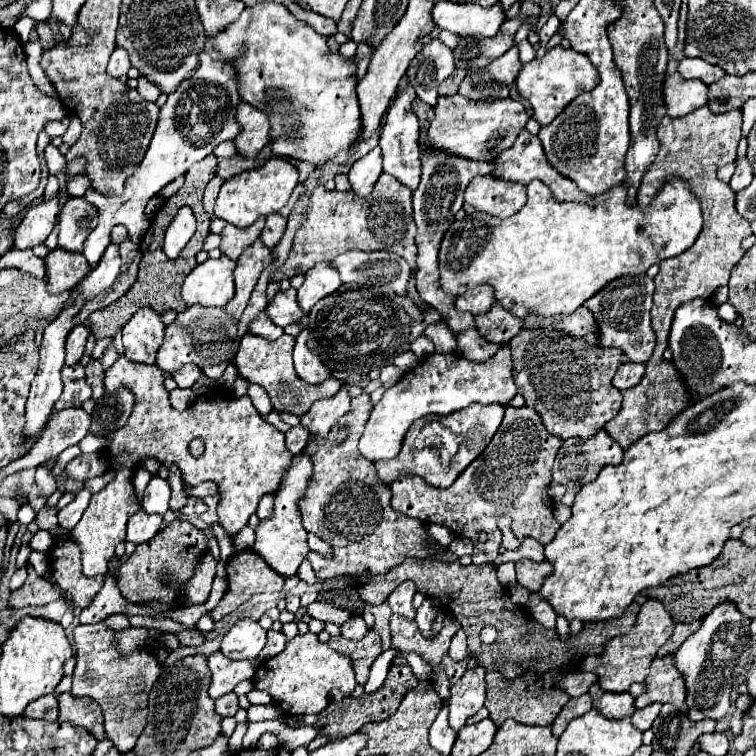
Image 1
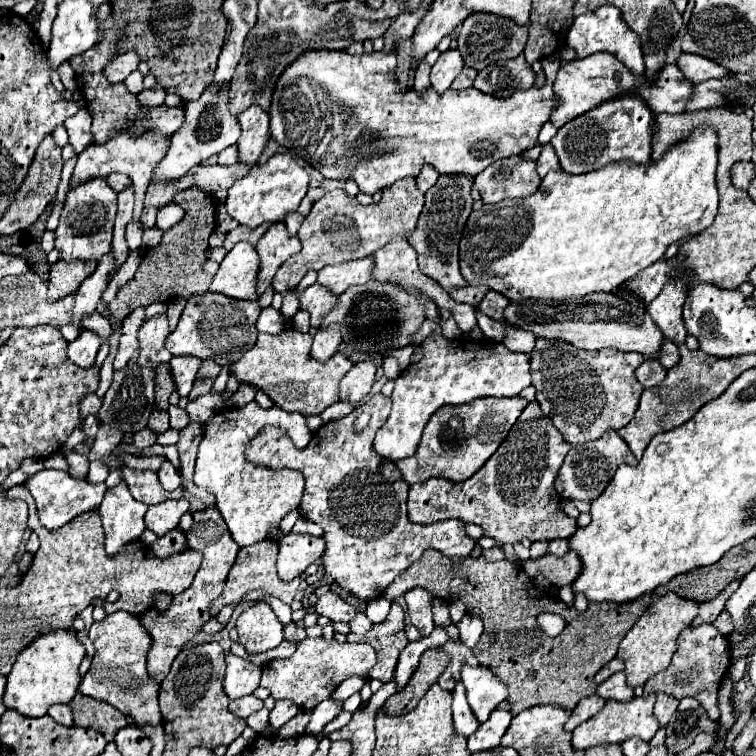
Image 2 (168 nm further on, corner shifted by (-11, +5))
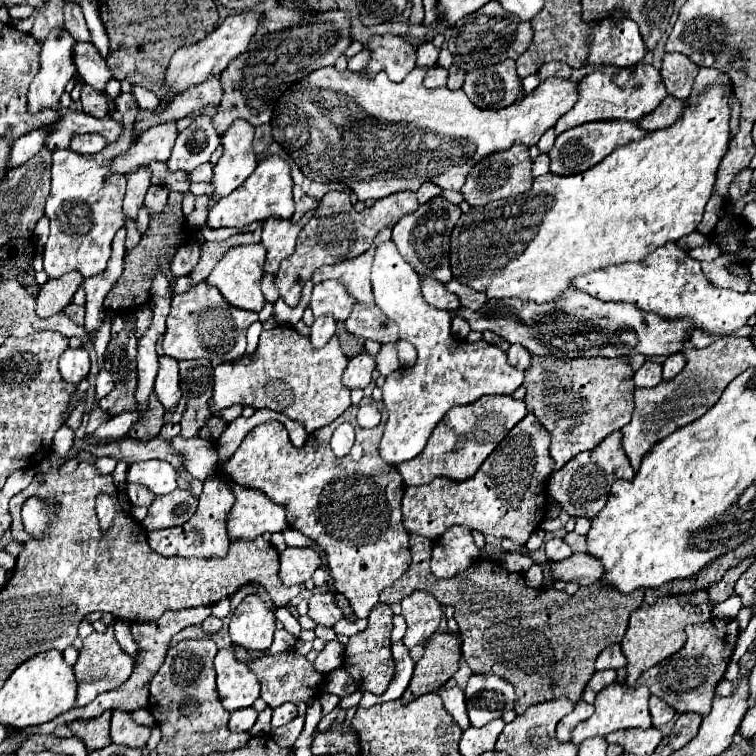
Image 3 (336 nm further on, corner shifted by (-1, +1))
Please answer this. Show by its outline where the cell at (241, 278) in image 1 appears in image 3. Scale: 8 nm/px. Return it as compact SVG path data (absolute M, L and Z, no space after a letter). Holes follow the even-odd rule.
M311 214L303 216L297 224L293 224L291 220L279 220L277 216L265 220L261 244L267 250L267 260L263 264L263 270L267 274L275 274L279 264L295 252L295 240L297 240L303 224L309 220L309 216Z

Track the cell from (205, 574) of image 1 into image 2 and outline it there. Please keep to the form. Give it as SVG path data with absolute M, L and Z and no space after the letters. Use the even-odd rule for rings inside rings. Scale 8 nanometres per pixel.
M217 506L199 510L199 512L187 512L183 516L183 520L179 522L179 530L185 534L187 546L203 554L203 566L197 572L193 584L185 592L175 596L171 606L165 612L151 608L139 620L141 626L151 636L151 648L149 648L149 656L147 656L147 672L155 682L163 682L177 652L211 618L209 604L223 592L227 572L231 570L231 566L237 558L237 552L239 552L239 546L235 544L235 540L231 540L231 534L227 532L227 524L223 524L223 516L221 516L221 512L217 512Z

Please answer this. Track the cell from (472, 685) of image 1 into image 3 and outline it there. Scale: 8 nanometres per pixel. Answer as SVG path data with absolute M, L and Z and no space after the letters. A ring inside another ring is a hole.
M473 674L465 686L465 702L471 726L479 728L501 718L505 710L513 710L515 690L509 682L497 676Z

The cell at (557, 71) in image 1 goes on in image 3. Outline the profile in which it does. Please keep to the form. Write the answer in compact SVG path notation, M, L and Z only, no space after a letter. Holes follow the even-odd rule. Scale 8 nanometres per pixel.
M635 64L629 68L619 68L619 66L599 66L591 74L583 76L577 82L577 104L561 116L555 124L555 132L561 134L569 128L575 128L585 122L593 120L631 120L639 122L647 114L651 114L663 100L667 98L665 84L661 80L661 72L653 68L651 64Z

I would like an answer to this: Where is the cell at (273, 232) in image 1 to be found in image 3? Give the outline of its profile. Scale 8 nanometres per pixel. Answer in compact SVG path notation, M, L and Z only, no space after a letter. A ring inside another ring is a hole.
M295 188L295 190L293 190L293 196L295 196L295 204L297 204L297 208L295 208L295 214L293 214L291 220L301 220L309 210L313 210L313 208L319 204L315 198L303 194L301 188Z

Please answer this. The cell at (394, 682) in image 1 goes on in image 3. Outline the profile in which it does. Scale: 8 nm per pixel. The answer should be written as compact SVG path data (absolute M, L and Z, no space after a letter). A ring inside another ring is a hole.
M437 630L427 642L423 658L415 664L413 678L401 696L401 702L407 704L407 700L415 700L427 692L439 690L457 672L459 656L461 638Z

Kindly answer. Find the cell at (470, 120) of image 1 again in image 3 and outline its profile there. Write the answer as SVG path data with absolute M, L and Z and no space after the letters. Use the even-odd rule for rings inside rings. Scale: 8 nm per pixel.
M329 66L329 68L321 68L317 72L311 72L311 76L305 76L303 80L299 80L297 84L293 84L289 90L285 90L281 94L281 100L277 100L277 108L273 110L273 120L271 120L271 128L273 128L273 140L291 156L291 160L299 166L299 170L315 182L339 182L349 186L359 200L379 200L385 198L393 192L401 192L401 190L417 190L421 186L421 180L431 180L433 184L437 184L443 190L461 190L461 186L467 180L469 170L473 168L473 164L479 164L485 156L491 156L493 152L503 152L509 150L517 140L521 144L525 144L527 148L531 148L533 144L539 142L541 134L549 128L555 126L555 122L569 110L573 108L573 104L577 102L577 94L575 94L575 84L571 80L565 78L545 78L531 94L525 94L519 102L513 102L509 108L497 108L497 110L483 110L477 108L473 102L469 102L469 98L463 94L463 90L451 92L449 88L425 88L421 84L421 74L419 68L415 68L403 82L391 82L387 78L387 74L381 70L377 76L369 78L365 76L365 72L351 72L351 70L343 70L339 72L337 68Z

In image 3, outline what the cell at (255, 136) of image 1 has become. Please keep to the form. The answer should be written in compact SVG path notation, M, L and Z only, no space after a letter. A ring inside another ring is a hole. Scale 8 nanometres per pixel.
M235 120L223 134L223 156L213 168L213 194L223 198L231 194L255 170L257 158L251 148L253 126L245 120Z

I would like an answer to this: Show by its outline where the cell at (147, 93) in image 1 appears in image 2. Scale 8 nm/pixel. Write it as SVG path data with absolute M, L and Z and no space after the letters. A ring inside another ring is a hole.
M155 86L151 90L141 90L139 92L139 102L147 104L147 106L161 106L165 96L167 96L167 92L163 92L163 88Z

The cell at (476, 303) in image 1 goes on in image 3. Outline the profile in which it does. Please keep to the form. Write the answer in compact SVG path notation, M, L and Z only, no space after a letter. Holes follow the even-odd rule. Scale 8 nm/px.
M425 276L421 280L421 292L423 292L423 298L427 300L427 304L439 308L439 310L447 310L447 312L455 312L461 302L457 300L457 296L453 296L445 284L441 284L439 280L435 280L433 276Z

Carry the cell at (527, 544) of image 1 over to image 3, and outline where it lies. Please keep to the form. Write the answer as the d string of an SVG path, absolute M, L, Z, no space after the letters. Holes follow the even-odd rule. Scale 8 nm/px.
M551 538L547 544L545 544L545 550L547 550L547 558L549 560L565 560L565 558L569 558L573 552L571 552L571 548L563 542L563 538Z

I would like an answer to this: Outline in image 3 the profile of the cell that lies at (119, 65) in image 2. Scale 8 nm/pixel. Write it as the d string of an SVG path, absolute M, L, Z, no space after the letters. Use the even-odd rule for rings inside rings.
M77 42L73 48L73 60L75 60L79 76L89 86L93 86L95 90L105 90L105 86L113 78L113 74L93 42Z

